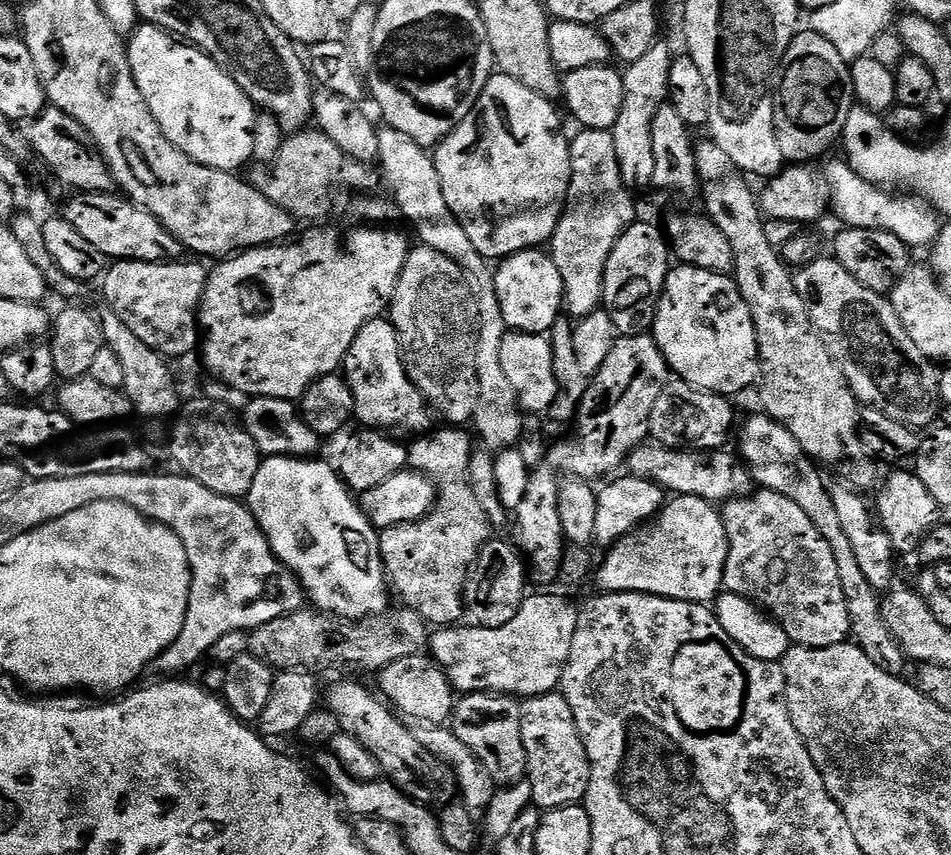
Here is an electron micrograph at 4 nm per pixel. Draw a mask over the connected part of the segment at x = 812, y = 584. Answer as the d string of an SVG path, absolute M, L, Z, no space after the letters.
M756 490L747 496L738 496L727 501L723 505L722 515L726 528L726 538L729 539L729 554L725 564L723 591L733 592L760 605L772 619L777 620L782 626L782 630L786 630L789 641L793 645L802 648L825 648L826 646L843 644L851 637L850 610L846 608L846 594L842 592L842 581L838 578L838 565L834 562L834 550L830 550L830 542L826 542L826 538L818 530L818 526L814 526L814 522L806 514L806 510L802 510L802 506L798 506L798 502L790 502L790 498L782 498L782 494L777 492Z

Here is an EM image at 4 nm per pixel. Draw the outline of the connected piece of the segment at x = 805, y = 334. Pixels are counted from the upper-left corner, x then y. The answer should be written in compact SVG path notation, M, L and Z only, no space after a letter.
M704 138L701 144L699 141L694 151L698 192L701 197L704 195L703 211L730 241L730 250L734 250L736 262L734 279L754 322L760 351L758 389L760 388L760 404L764 407L761 409L771 420L777 420L779 424L786 426L786 430L790 430L790 434L794 434L794 438L798 438L798 446L802 446L802 450L812 461L819 462L825 469L833 468L843 483L857 490L875 489L881 483L882 471L879 468L881 465L873 459L860 437L861 405L852 393L852 387L846 382L842 370L834 362L830 350L826 350L822 338L816 333L816 327L810 322L806 302L802 302L802 294L798 294L792 281L793 269L784 263L784 257L780 255L778 248L766 238L766 220L761 213L757 193L754 188L752 192L748 185L749 177L734 162L730 162L730 154L726 154L726 150L722 150L722 146L718 146L710 138Z

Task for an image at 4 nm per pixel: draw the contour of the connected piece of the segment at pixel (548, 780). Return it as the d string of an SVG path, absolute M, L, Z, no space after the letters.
M559 691L527 697L521 703L522 746L526 746L526 782L532 787L532 801L541 810L580 804L587 797L592 767L586 746L574 722L574 710Z

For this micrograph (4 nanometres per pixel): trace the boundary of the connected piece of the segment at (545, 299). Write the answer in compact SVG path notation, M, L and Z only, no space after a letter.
M529 250L506 256L499 261L494 275L496 297L498 306L502 306L505 325L514 332L551 333L564 308L562 274L558 274L558 266L554 266L551 255L544 250Z

